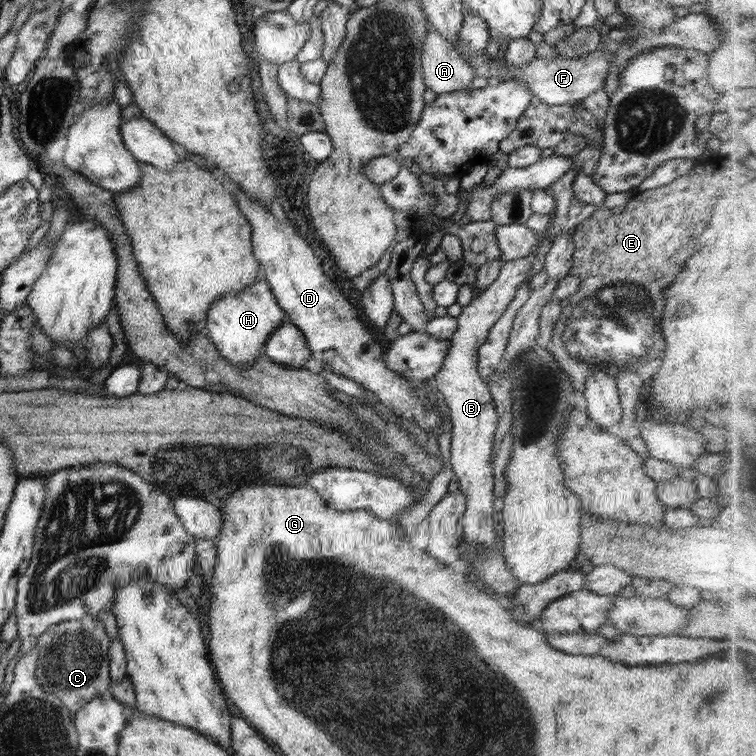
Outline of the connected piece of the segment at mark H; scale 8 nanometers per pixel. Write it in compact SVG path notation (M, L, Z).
M260 278L240 293L218 299L208 309L206 335L222 358L241 368L257 362L269 336L286 320L287 314L278 305L268 281Z

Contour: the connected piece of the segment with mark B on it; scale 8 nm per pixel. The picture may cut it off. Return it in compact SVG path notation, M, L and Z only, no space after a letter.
M538 248L532 251L528 256L513 260L502 261L500 272L495 281L484 289L480 296L474 296L468 306L464 306L462 312L457 316L457 329L450 338L451 345L446 353L441 369L433 376L436 381L438 390L444 395L444 400L450 410L450 420L452 423L452 446L450 449L452 470L458 477L456 484L464 496L467 498L466 510L464 511L461 523L463 526L464 540L469 544L471 549L485 549L494 546L497 531L494 527L494 500L496 496L493 493L494 477L492 469L492 454L494 446L495 430L498 426L498 413L494 404L493 396L489 391L489 385L482 380L478 367L478 349L479 346L487 339L490 329L498 322L498 318L508 309L508 305L514 300L516 290L519 290L521 284L529 278L529 272L533 262L537 259Z

